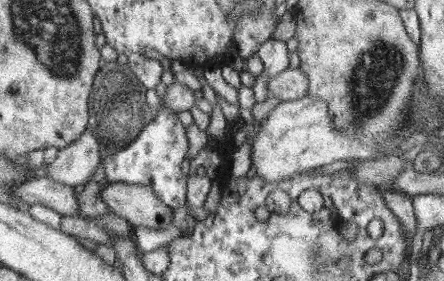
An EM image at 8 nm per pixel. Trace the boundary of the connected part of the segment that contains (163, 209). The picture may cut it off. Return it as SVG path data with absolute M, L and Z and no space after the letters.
M121 182L109 183L99 193L99 198L101 198L101 202L107 206L109 211L113 211L117 217L128 221L133 228L138 226L149 229L167 228L173 223L173 208L163 204L161 200L157 200L157 194L149 187L145 188L140 185Z

